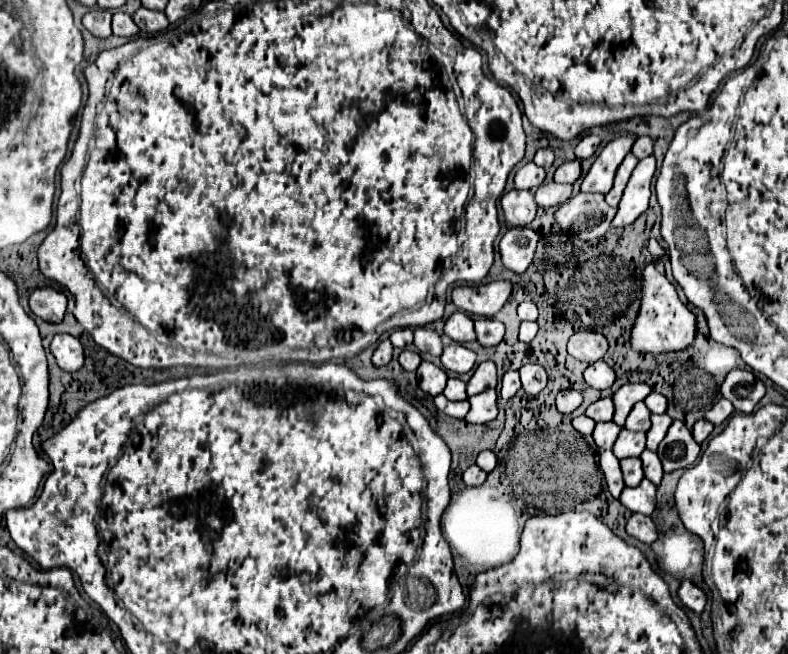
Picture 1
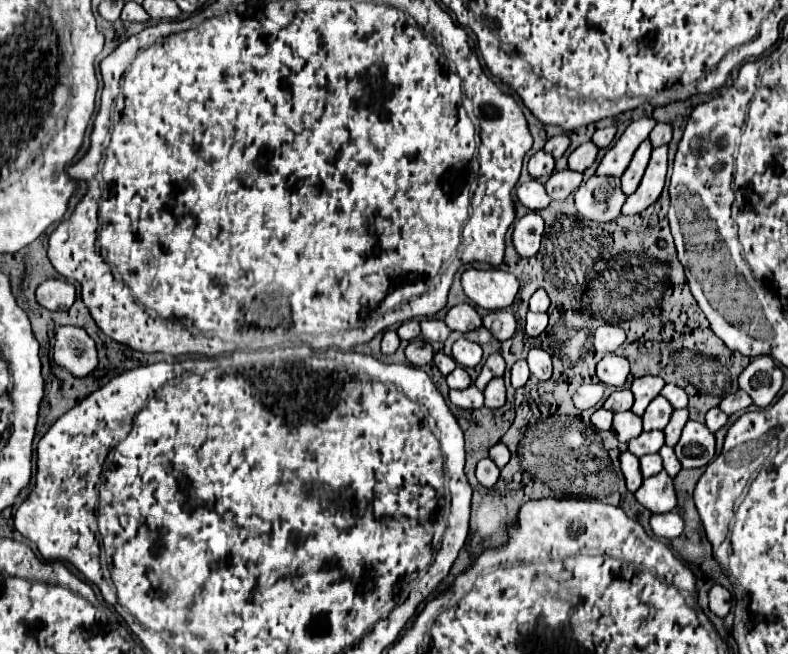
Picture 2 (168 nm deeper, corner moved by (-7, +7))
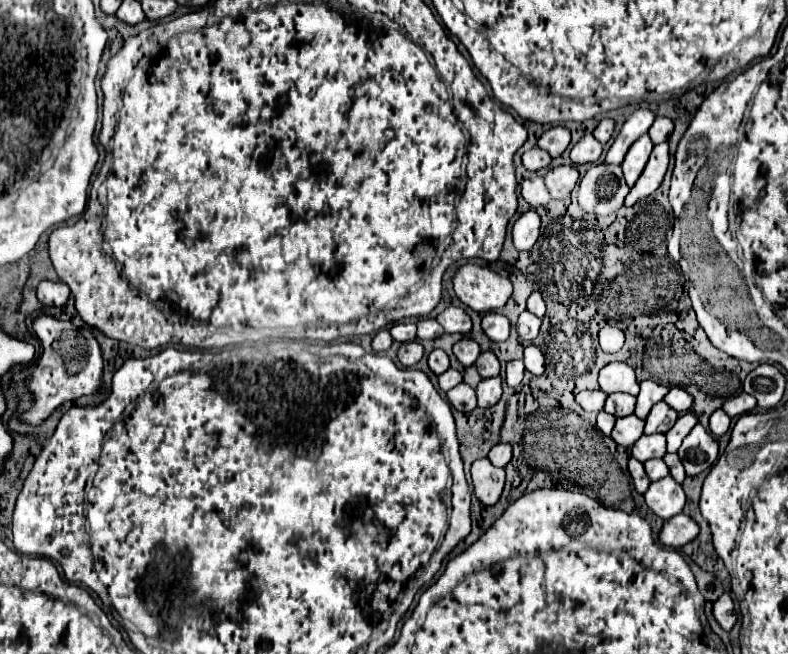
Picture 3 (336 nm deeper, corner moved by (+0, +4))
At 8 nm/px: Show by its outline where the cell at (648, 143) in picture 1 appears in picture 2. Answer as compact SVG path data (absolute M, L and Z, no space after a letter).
M656 123L656 127L652 129L652 133L650 133L648 139L650 139L652 147L668 145L670 139L672 139L672 129L670 129L670 125L666 125L666 123Z

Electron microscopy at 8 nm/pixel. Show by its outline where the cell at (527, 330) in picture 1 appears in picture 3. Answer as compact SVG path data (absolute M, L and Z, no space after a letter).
M523 312L521 316L519 316L519 322L517 322L517 332L519 332L519 336L523 338L523 340L535 340L537 338L537 334L539 334L539 328L541 328L541 320L535 316L535 314L531 314L531 312Z

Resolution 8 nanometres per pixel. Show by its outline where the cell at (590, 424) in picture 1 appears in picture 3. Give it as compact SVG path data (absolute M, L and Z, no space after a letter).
M599 412L599 416L597 416L597 428L605 434L605 436L609 436L611 432L613 432L613 426L615 426L615 416L611 416L611 414L607 414L607 412Z

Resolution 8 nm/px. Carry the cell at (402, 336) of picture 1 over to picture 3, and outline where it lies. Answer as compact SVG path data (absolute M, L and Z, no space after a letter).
M393 324L391 326L391 336L393 340L397 342L409 342L409 340L415 340L415 324Z

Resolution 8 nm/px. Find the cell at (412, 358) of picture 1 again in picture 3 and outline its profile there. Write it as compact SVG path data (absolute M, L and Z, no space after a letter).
M413 340L413 342L403 342L401 348L399 348L399 362L409 368L413 364L417 364L423 356L423 346L419 344L419 340Z

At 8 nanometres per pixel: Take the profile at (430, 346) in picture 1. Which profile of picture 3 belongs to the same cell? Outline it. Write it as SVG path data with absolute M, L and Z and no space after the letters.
M421 318L417 322L417 338L419 340L425 340L425 338L435 340L441 334L443 334L443 326L437 320L433 320L433 318Z

